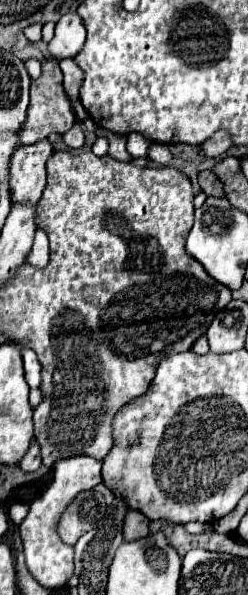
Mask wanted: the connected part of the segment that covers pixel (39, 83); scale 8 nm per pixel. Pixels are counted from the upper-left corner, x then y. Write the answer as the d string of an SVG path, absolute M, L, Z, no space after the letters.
M44 56L42 58L42 74L38 80L32 80L30 86L30 106L28 106L28 114L24 120L24 126L20 128L20 142L18 146L30 146L36 144L44 138L48 138L50 134L64 134L66 130L70 130L76 122L76 116L72 112L72 104L64 92L62 86L62 72L58 68L58 60Z

